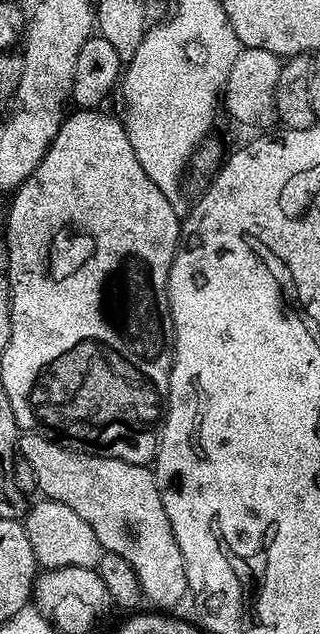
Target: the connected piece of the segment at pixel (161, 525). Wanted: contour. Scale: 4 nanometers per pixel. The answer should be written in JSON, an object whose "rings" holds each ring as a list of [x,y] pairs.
{"rings":[[[36,431],[19,434],[16,451],[32,465],[38,478],[38,491],[45,498],[60,501],[84,517],[84,521],[92,525],[92,533],[96,533],[102,550],[124,557],[124,561],[136,569],[142,594],[158,606],[155,608],[174,609],[170,607],[187,598],[184,557],[149,466],[73,451]]]}

